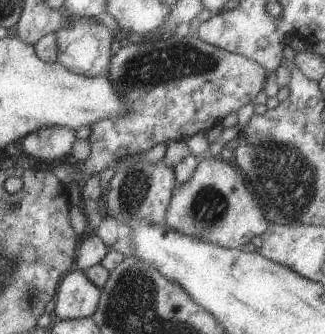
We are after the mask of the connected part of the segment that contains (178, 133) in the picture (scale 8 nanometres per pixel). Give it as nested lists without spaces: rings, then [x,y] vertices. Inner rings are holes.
[[[198,33],[188,34],[185,37],[176,34],[165,37],[154,36],[138,44],[126,44],[112,57],[109,74],[119,94],[127,100],[129,112],[119,118],[101,120],[91,127],[92,133],[89,139],[92,152],[86,160],[74,165],[63,164],[53,168],[53,174],[65,185],[81,183],[81,180],[100,174],[103,170],[124,162],[128,157],[147,152],[161,142],[185,141],[195,134],[206,133],[221,125],[223,118],[227,118],[231,112],[237,114],[239,108],[251,103],[265,82],[265,70],[258,63],[243,55],[209,44]]]

